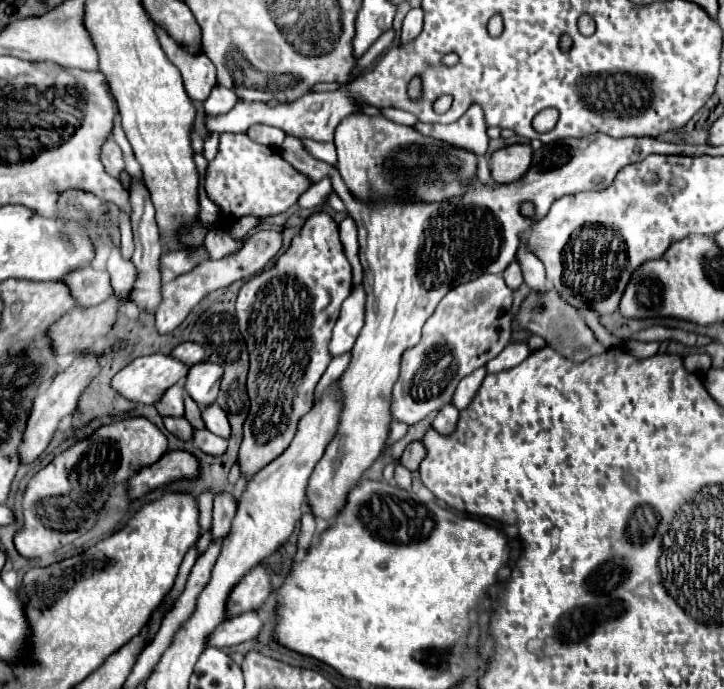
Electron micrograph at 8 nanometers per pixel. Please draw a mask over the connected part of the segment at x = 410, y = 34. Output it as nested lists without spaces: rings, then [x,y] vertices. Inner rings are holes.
[[[412,9],[412,11],[406,15],[404,25],[402,25],[402,35],[400,35],[400,43],[402,43],[402,45],[414,41],[414,39],[420,35],[420,31],[422,31],[422,17],[424,17],[422,9]]]

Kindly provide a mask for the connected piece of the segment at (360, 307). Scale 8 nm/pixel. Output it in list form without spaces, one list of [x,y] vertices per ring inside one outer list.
[[[362,285],[354,287],[350,293],[350,299],[342,303],[340,317],[336,321],[332,339],[330,339],[330,355],[338,357],[346,351],[350,351],[354,339],[358,337],[358,331],[362,329],[364,323],[364,303],[366,303],[366,293]]]

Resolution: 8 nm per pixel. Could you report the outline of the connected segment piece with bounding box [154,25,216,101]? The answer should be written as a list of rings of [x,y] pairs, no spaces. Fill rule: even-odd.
[[[154,25],[154,29],[158,33],[164,53],[182,73],[184,87],[186,87],[186,93],[190,95],[190,99],[206,101],[210,91],[216,87],[216,69],[210,63],[210,59],[204,53],[192,55],[192,53],[184,51],[176,41],[168,39],[168,35],[158,25]]]

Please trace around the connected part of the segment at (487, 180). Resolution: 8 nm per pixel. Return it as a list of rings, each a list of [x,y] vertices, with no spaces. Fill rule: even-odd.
[[[484,155],[478,157],[478,179],[484,183],[484,185],[494,185],[496,181],[492,179],[490,175],[490,167],[488,167],[488,159]]]

